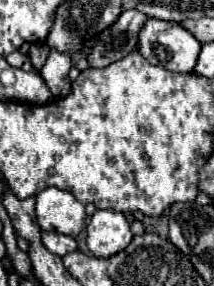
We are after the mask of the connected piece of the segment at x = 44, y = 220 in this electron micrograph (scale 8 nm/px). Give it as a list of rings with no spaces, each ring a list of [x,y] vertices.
[[[48,187],[36,195],[36,217],[40,229],[76,237],[84,229],[86,211],[70,191]]]

